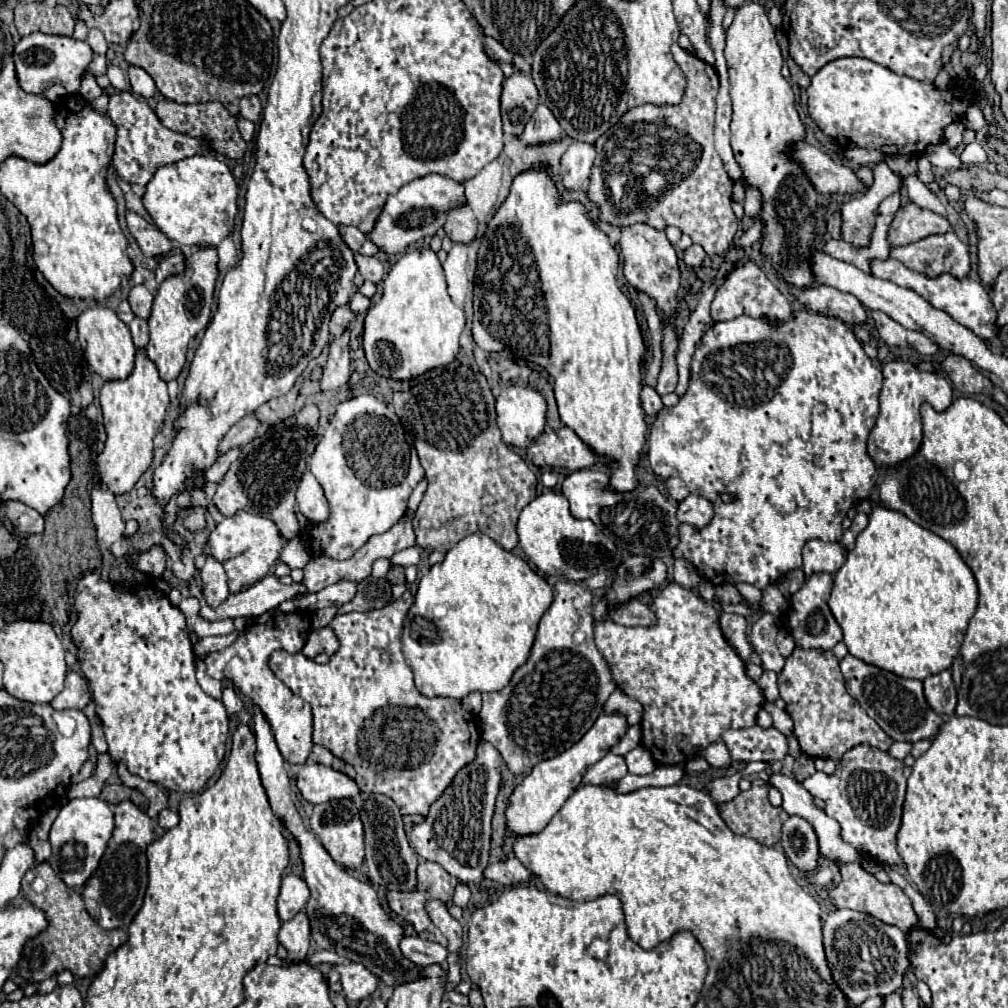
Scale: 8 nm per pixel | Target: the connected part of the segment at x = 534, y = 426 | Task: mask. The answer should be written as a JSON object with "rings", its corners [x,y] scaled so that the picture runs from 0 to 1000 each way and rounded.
{"rings":[[[507,382],[493,394],[493,422],[499,438],[523,445],[541,424],[541,396],[527,384]]]}

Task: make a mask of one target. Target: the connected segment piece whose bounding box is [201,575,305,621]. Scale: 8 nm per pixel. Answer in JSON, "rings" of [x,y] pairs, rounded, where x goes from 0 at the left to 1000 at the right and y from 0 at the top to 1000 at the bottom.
{"rings":[[[265,570],[263,574],[255,576],[247,584],[239,586],[237,590],[227,590],[221,600],[215,604],[201,600],[199,610],[207,616],[217,614],[235,614],[235,612],[255,612],[267,604],[273,604],[279,596],[285,596],[293,592],[295,588],[303,588],[303,582],[299,578],[281,580],[271,570]]]}

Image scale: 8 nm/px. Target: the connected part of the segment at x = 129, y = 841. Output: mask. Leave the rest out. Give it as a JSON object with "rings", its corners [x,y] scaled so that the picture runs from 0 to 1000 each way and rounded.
{"rings":[[[120,795],[114,799],[114,822],[106,836],[104,848],[96,864],[82,878],[82,894],[88,908],[102,922],[124,922],[142,898],[146,882],[146,850],[144,842],[150,834],[158,832],[164,824],[158,820],[156,813],[138,805],[130,795]]]}

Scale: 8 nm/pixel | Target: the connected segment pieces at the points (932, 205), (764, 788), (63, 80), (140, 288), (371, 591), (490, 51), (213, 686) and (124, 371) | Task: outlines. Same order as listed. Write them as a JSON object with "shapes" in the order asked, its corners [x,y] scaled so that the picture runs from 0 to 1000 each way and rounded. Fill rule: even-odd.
{"shapes":[[[[910,174],[896,178],[896,184],[898,184],[898,188],[900,188],[902,197],[904,197],[908,203],[912,203],[912,205],[916,205],[916,207],[922,207],[922,209],[928,209],[930,213],[939,215],[939,209],[938,209],[936,201],[930,197],[930,193],[926,193],[926,191],[910,178]]],[[[747,773],[741,785],[735,785],[729,793],[711,799],[715,813],[731,828],[745,830],[757,838],[769,838],[775,832],[775,820],[783,813],[783,809],[777,805],[777,801],[767,801],[761,793],[761,787],[763,787],[763,777],[757,773]]],[[[33,33],[23,37],[15,45],[15,66],[17,66],[17,78],[25,92],[43,94],[47,86],[51,84],[63,84],[68,92],[74,92],[78,88],[80,74],[88,68],[92,61],[92,51],[84,41],[76,41],[72,37],[61,37],[61,35],[45,35],[45,33]]],[[[136,283],[130,287],[128,291],[128,301],[130,301],[130,307],[136,314],[140,316],[148,316],[150,313],[150,303],[152,303],[152,293],[146,289],[144,283]]],[[[364,572],[354,580],[352,592],[336,602],[336,610],[346,608],[346,606],[368,606],[368,604],[378,604],[386,598],[388,594],[388,578],[384,574],[372,574]]],[[[481,37],[481,51],[483,51],[483,55],[491,61],[491,63],[499,63],[499,63],[507,63],[509,54],[495,41],[491,41],[491,39],[487,39],[487,37]]],[[[201,654],[195,656],[195,676],[199,680],[199,684],[207,689],[207,691],[213,691],[213,693],[219,693],[219,684],[221,680],[217,676],[213,676],[211,672],[205,670],[205,664],[203,664],[203,658]]],[[[90,305],[82,309],[76,316],[76,326],[78,326],[78,340],[80,346],[90,362],[90,366],[102,376],[102,378],[114,378],[114,376],[126,376],[128,370],[132,368],[132,358],[134,358],[134,342],[130,338],[128,324],[116,314],[114,309],[106,305]]]]}

